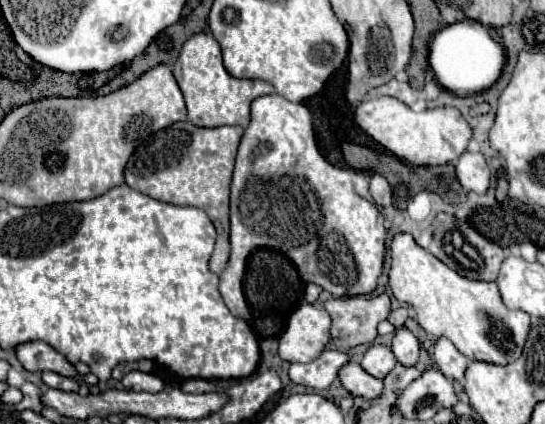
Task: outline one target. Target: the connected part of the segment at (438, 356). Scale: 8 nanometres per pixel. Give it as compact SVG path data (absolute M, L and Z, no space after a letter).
M445 337L437 339L433 349L433 359L440 371L448 379L462 381L464 379L464 371L468 367L468 359Z

